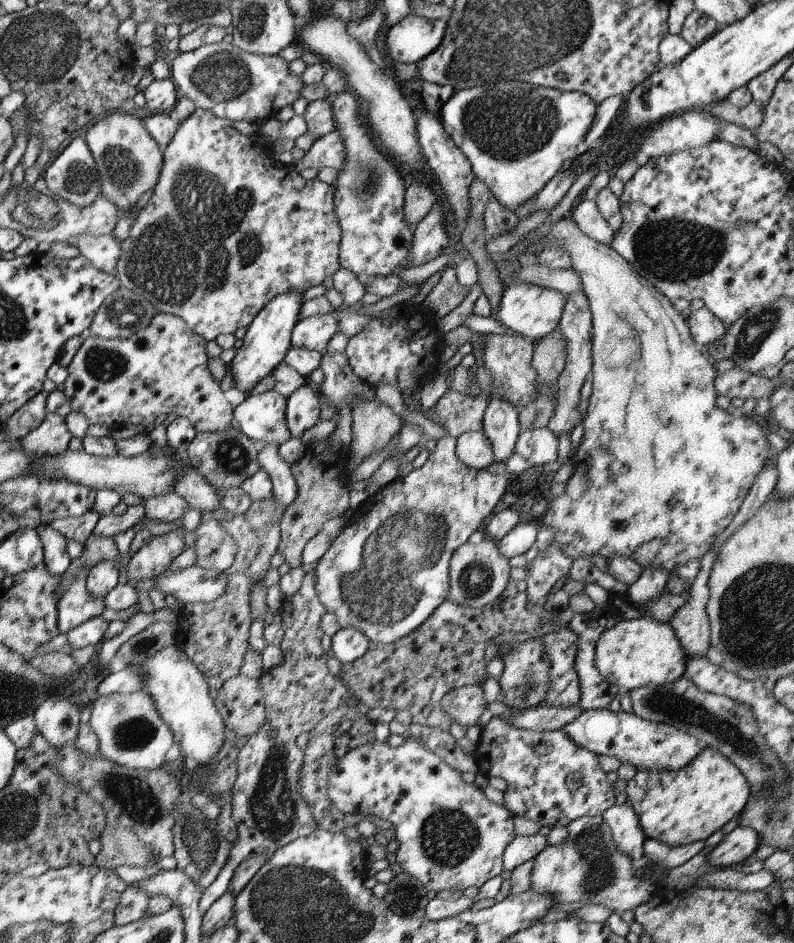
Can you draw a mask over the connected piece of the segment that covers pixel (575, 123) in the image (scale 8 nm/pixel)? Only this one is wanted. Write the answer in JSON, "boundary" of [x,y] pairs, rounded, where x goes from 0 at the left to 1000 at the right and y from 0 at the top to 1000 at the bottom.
{"boundary":[[[644,85],[571,97],[550,117],[550,124],[559,139],[594,175],[597,189],[606,191],[616,200],[621,212],[641,225],[649,225],[654,216],[661,216],[661,212],[671,210],[709,176],[728,164],[727,157],[739,146],[749,122],[749,108],[729,97],[704,98]]]}

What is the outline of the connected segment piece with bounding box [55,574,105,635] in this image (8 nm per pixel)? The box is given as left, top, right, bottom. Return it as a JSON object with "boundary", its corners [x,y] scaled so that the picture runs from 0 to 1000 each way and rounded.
{"boundary":[[[99,609],[89,621],[82,626],[82,630],[72,638],[72,668],[83,672],[103,660],[120,655],[131,648],[131,641],[127,634],[112,630],[107,626],[108,609]]]}

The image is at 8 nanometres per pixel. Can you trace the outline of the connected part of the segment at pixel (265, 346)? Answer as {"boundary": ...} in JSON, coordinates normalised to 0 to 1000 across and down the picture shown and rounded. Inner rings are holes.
{"boundary":[[[366,308],[366,310],[349,312],[320,335],[304,359],[304,367],[297,371],[288,386],[285,386],[291,397],[292,413],[310,421],[326,403],[340,397],[348,387],[355,385],[365,368],[366,348],[375,340],[378,323],[379,311]]]}

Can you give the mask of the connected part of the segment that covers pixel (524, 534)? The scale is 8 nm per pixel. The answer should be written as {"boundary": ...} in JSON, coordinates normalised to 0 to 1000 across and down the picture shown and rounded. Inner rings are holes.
{"boundary":[[[673,551],[654,552],[634,571],[625,574],[628,582],[628,587],[634,592],[644,592],[655,590],[662,585],[671,575],[674,575],[674,565],[678,560],[678,555]]]}

